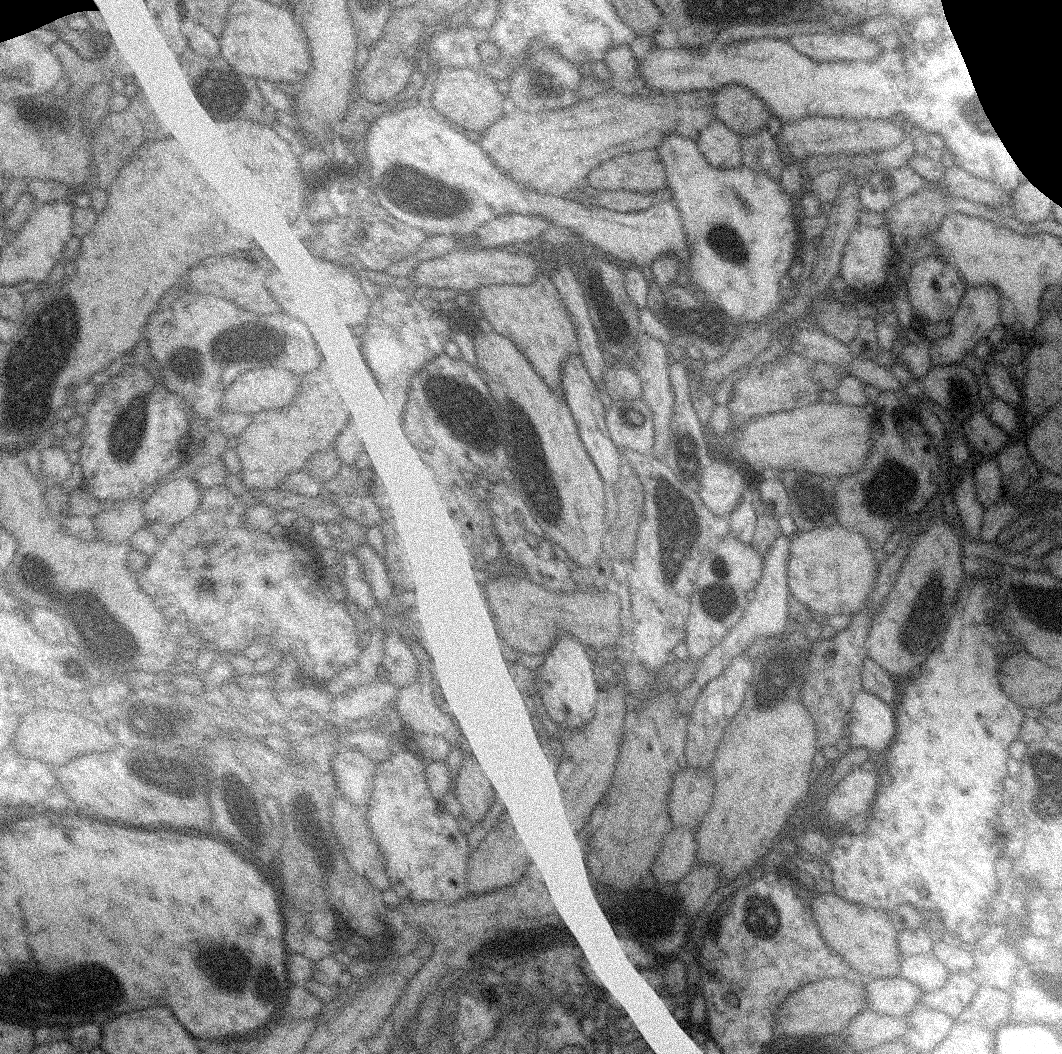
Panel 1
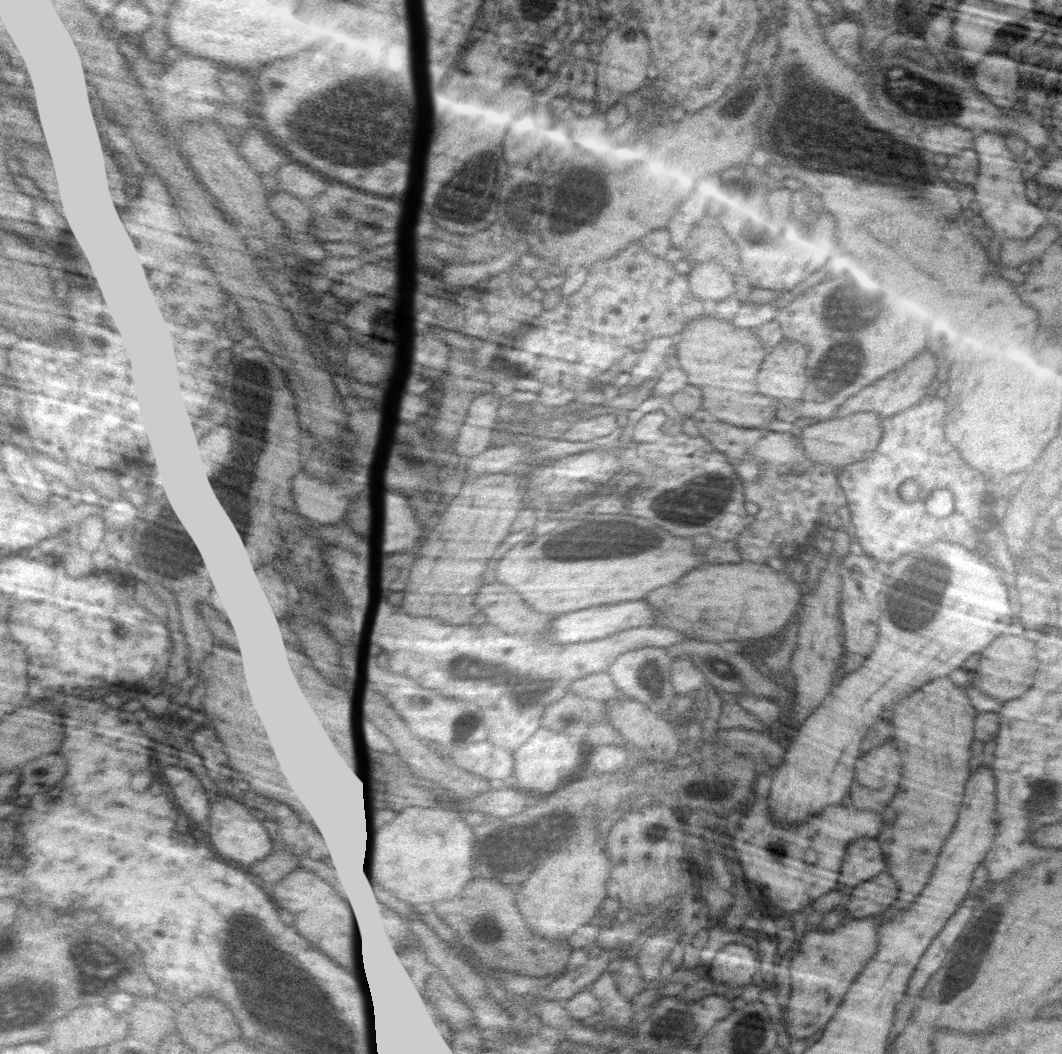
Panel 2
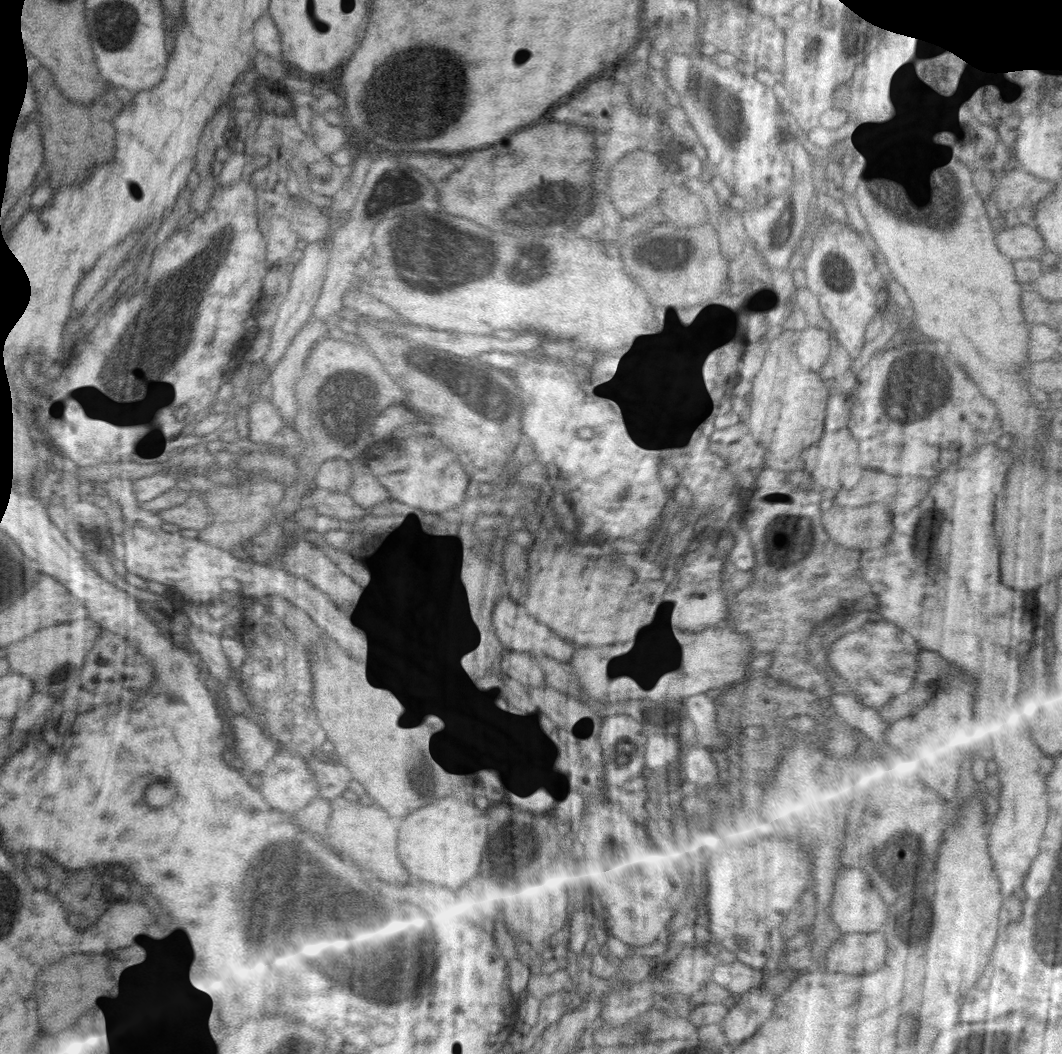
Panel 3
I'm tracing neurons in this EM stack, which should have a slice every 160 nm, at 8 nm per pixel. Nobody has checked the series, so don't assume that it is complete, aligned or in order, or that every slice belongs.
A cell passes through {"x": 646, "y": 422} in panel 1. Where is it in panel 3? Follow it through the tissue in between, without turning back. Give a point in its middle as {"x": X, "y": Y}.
{"x": 623, "y": 742}

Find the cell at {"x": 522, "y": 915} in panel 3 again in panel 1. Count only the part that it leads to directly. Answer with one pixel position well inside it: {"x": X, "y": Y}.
{"x": 823, "y": 438}

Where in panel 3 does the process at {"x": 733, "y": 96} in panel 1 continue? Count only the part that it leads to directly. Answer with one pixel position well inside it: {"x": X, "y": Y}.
{"x": 857, "y": 954}

